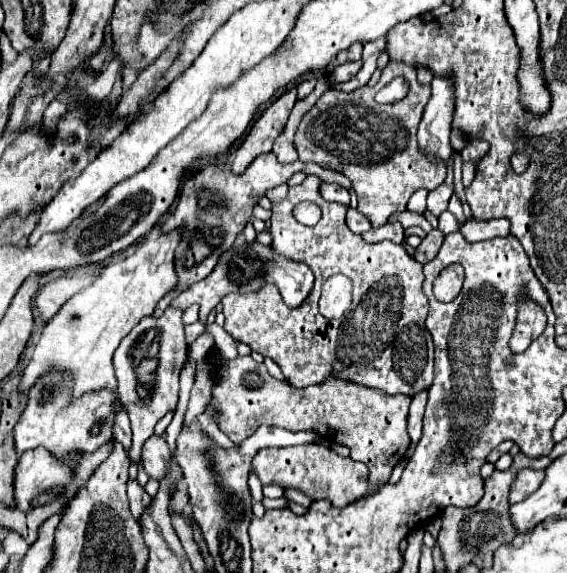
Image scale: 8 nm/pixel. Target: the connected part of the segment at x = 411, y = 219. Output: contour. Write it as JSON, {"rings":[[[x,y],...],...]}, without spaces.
{"rings":[[[406,210],[406,212],[398,212],[398,214],[394,214],[392,218],[394,218],[394,220],[400,220],[404,228],[408,228],[408,226],[420,226],[424,232],[432,230],[430,222],[428,222],[424,216],[420,216],[420,214],[412,214],[412,212],[408,212],[408,210]]]}

